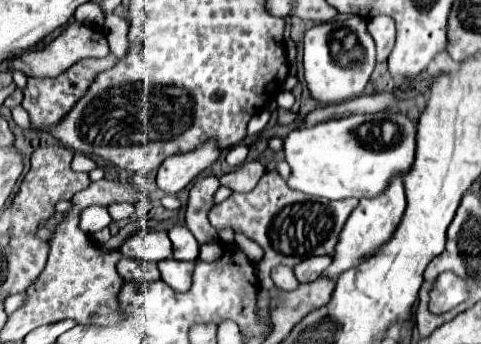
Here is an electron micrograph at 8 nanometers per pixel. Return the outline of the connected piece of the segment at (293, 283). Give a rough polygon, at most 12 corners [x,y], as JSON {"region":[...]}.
{"region":[[284,265],[272,269],[272,281],[284,291],[298,287],[294,271]]}

